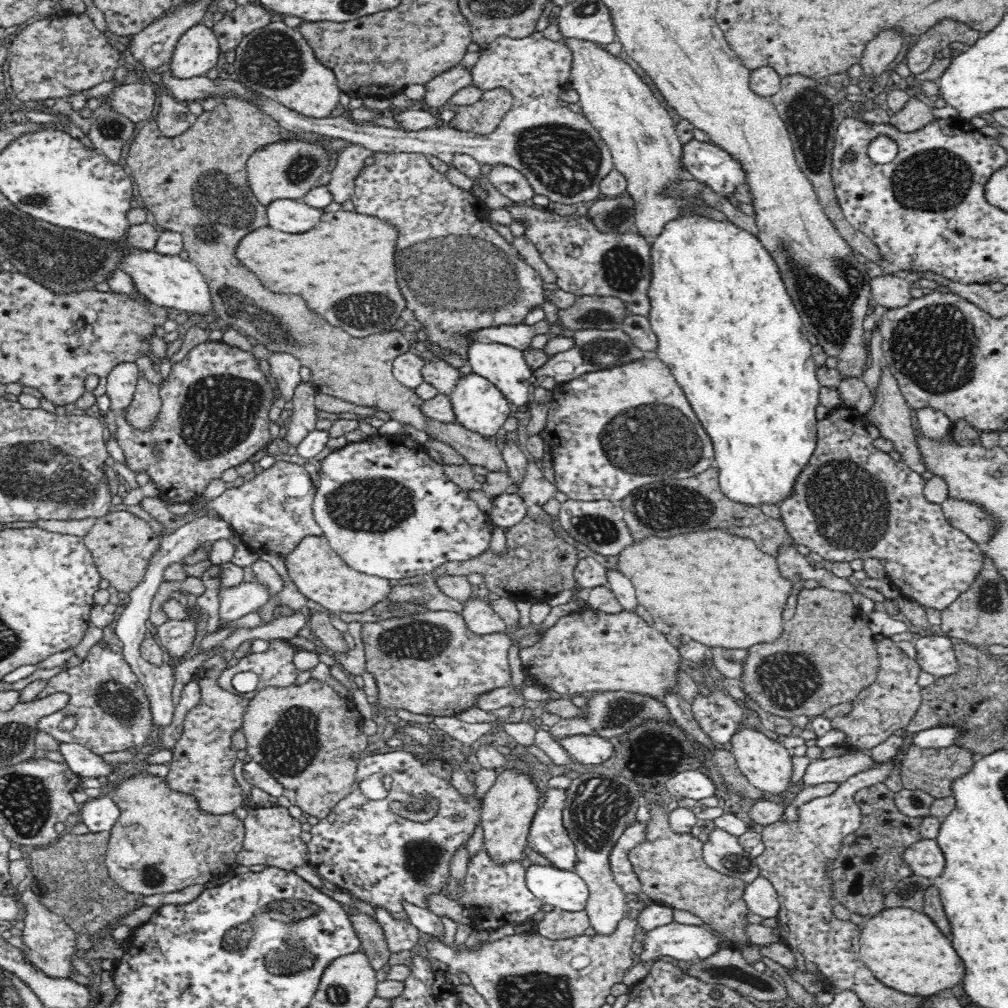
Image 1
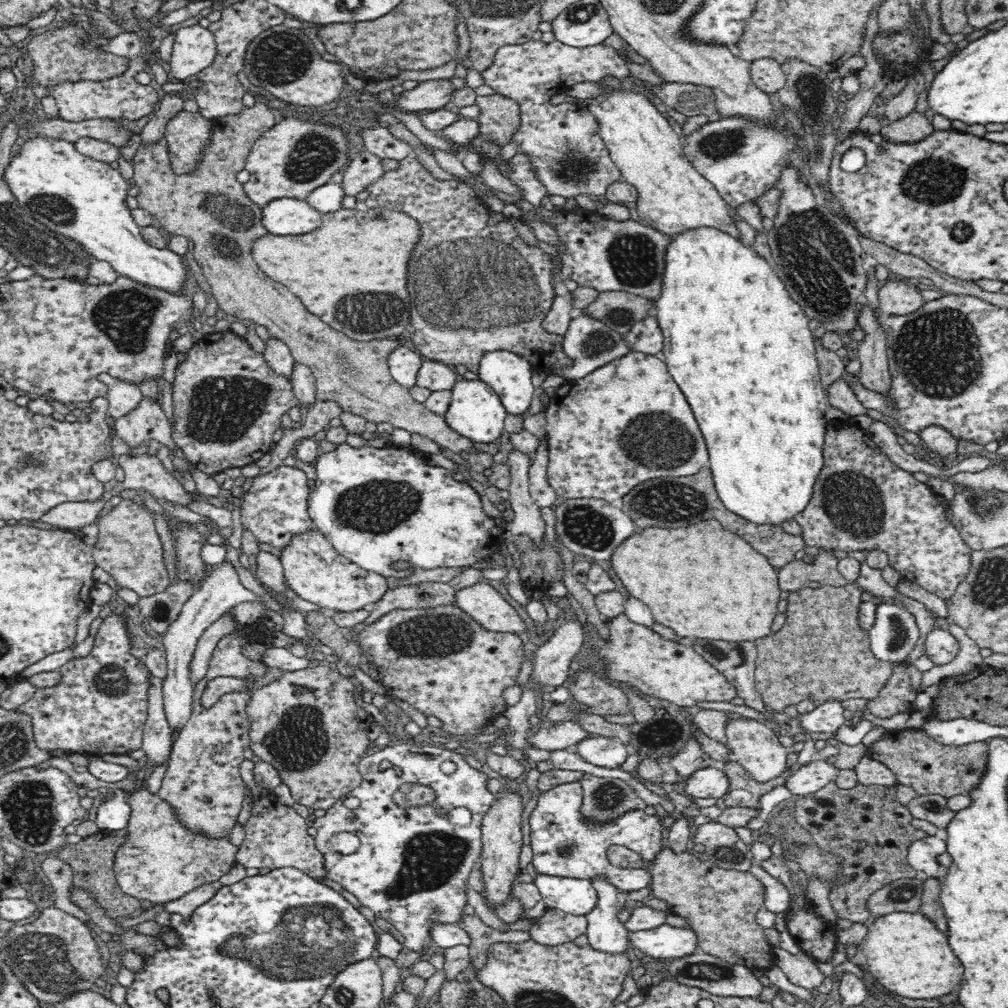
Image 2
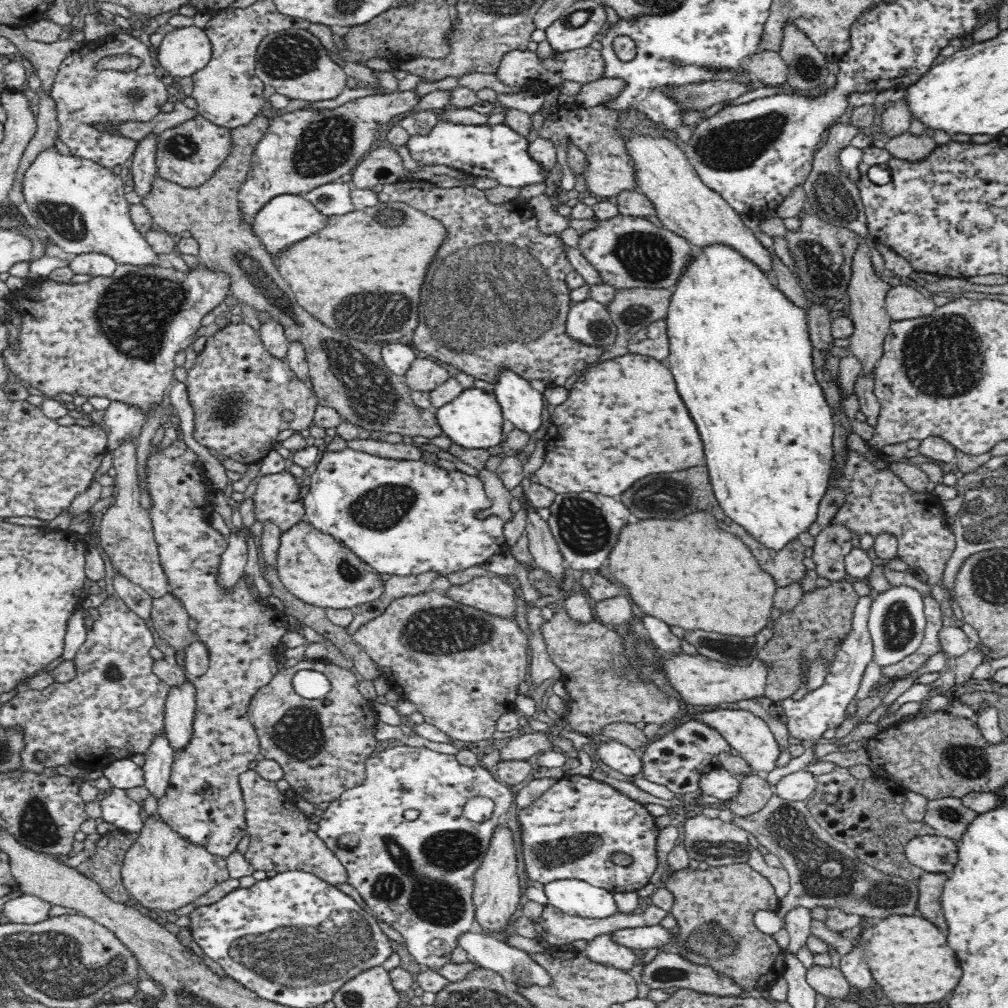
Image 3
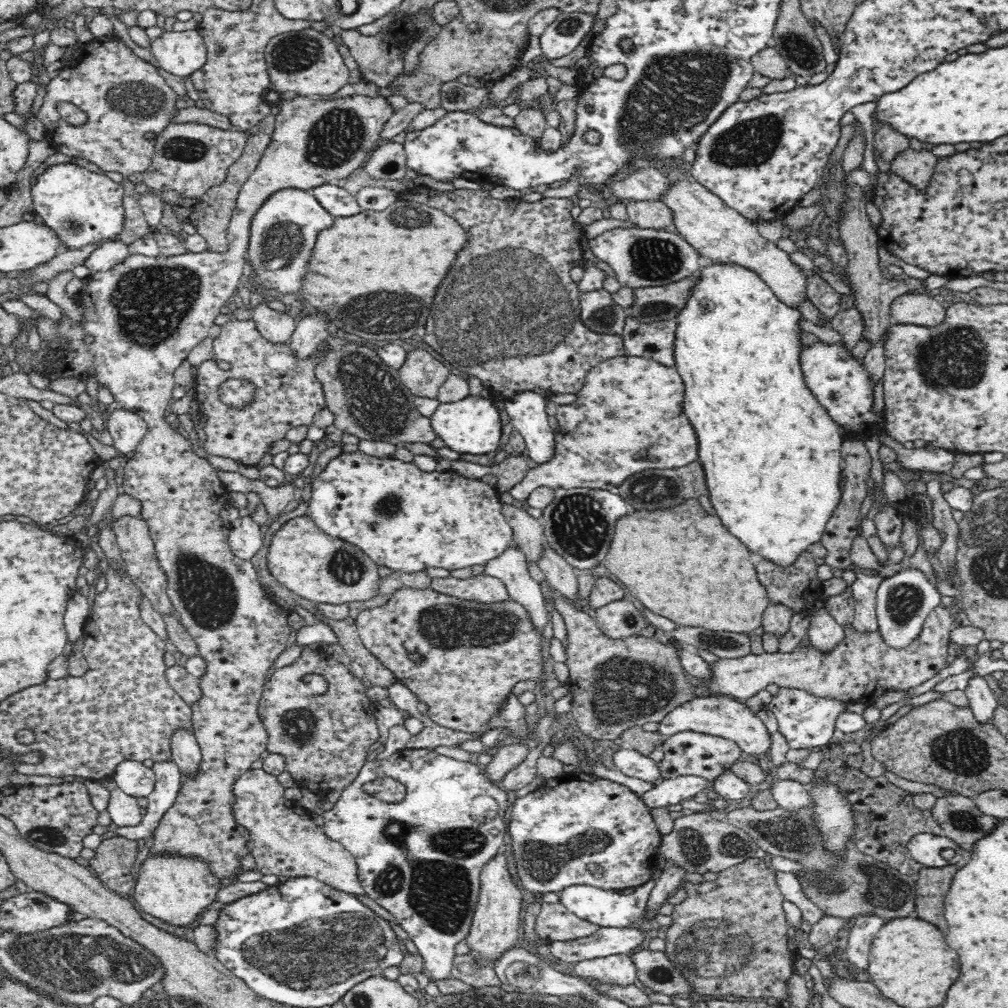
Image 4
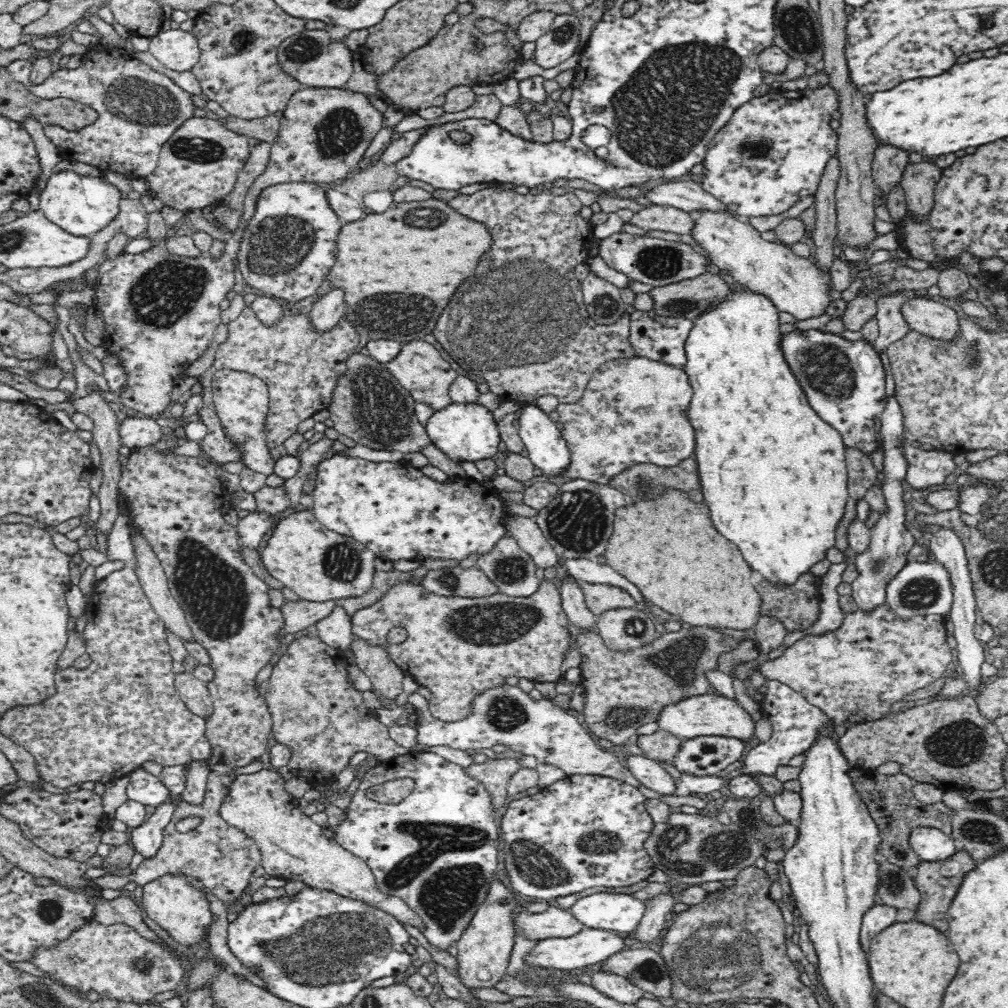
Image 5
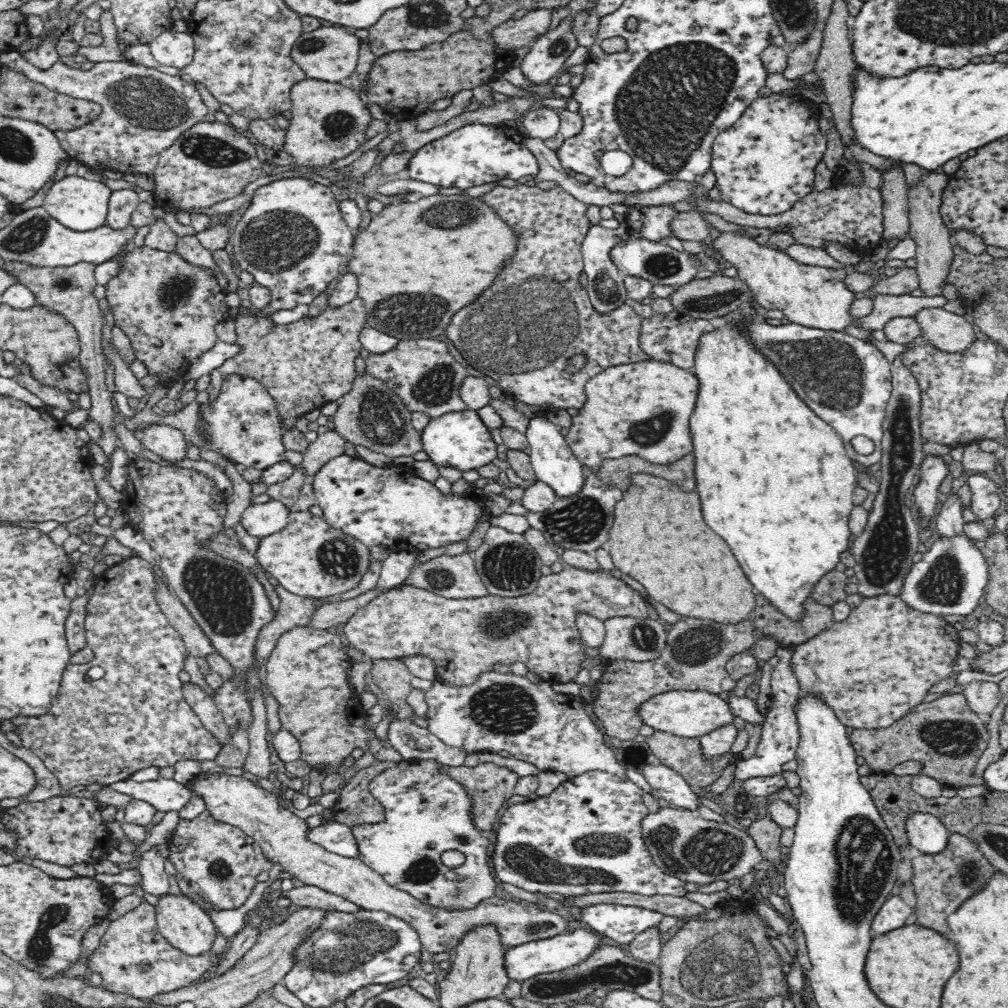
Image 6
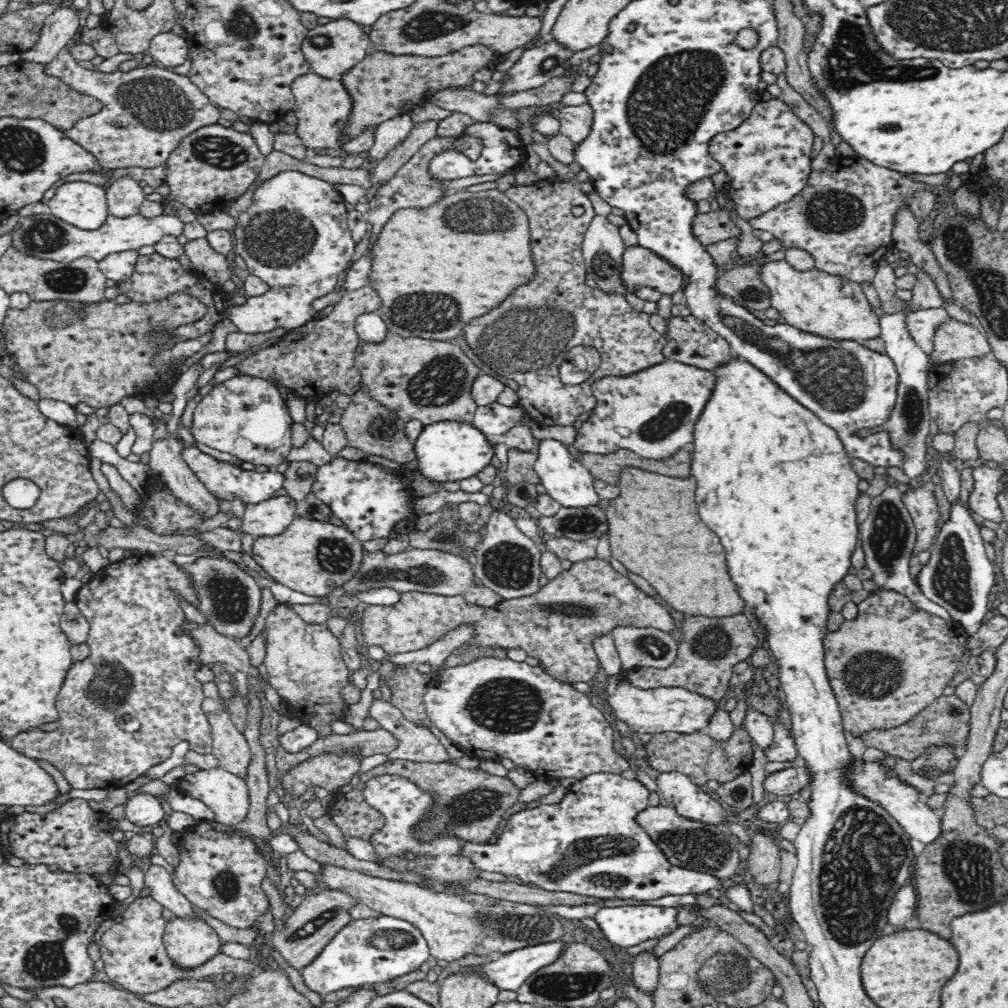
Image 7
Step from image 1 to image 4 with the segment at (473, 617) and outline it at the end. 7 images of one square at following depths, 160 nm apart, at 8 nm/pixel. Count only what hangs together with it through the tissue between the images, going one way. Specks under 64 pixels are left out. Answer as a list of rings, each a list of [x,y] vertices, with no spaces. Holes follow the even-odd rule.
[[[485,573],[467,578],[434,576],[431,580],[431,589],[465,601],[479,603],[499,603],[510,600],[505,584],[497,578]],[[557,590],[554,592],[556,592],[554,606],[564,620],[566,630],[566,643],[562,642],[562,647],[566,656],[564,664],[569,669],[569,678],[564,685],[572,697],[570,712],[579,729],[587,737],[616,740],[626,728],[642,727],[646,722],[660,722],[678,705],[696,698],[695,687],[688,682],[686,671],[680,665],[676,647],[672,643],[661,644],[655,639],[637,635],[610,638],[600,630],[590,611],[581,610],[575,603],[566,600]]]

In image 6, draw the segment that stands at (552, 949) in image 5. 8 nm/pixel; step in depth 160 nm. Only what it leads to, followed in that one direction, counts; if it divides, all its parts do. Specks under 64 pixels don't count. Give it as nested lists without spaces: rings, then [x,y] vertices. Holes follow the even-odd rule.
[[[577,929],[572,933],[562,933],[552,938],[544,938],[512,947],[505,952],[505,967],[509,978],[522,982],[537,974],[548,974],[569,969],[584,962],[601,947],[603,936],[586,929]]]

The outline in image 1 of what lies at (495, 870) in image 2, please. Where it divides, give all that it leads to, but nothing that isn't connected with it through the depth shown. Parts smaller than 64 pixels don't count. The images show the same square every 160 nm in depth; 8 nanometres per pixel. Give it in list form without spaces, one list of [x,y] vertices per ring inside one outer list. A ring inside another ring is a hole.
[[[515,768],[504,770],[497,776],[496,782],[484,796],[481,821],[485,849],[500,864],[506,860],[520,860],[520,854],[527,847],[531,822],[540,806],[540,792],[529,774]]]

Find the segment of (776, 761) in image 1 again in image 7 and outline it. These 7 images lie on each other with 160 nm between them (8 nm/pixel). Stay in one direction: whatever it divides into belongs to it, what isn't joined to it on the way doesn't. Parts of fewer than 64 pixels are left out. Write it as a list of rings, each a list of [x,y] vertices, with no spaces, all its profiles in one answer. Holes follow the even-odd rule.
[[[620,675],[607,678],[607,696],[614,714],[628,724],[632,732],[692,734],[705,731],[712,715],[718,710],[718,700],[680,687],[658,687],[642,690],[630,685]]]

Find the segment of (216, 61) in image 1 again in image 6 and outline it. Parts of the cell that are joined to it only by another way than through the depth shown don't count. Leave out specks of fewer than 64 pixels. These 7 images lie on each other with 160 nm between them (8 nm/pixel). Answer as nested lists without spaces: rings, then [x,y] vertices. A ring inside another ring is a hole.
[[[166,31],[149,42],[151,53],[162,66],[182,70],[192,61],[195,41],[188,32]]]

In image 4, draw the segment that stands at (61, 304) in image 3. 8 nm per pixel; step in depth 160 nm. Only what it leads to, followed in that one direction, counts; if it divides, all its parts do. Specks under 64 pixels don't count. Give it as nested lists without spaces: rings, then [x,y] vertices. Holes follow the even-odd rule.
[[[294,95],[289,101],[278,104],[280,104],[280,111],[275,116],[275,126],[274,130],[270,134],[270,142],[268,142],[268,146],[266,146],[266,150],[264,150],[264,154],[262,154],[262,158],[260,158],[260,162],[258,162],[256,170],[250,174],[248,180],[241,186],[239,195],[237,196],[236,208],[233,210],[233,215],[231,216],[231,220],[229,222],[228,250],[220,254],[212,254],[210,252],[193,253],[188,251],[174,256],[164,256],[160,254],[157,257],[148,257],[144,256],[143,254],[134,255],[130,253],[124,262],[121,262],[114,267],[114,270],[91,274],[88,283],[84,284],[80,295],[77,299],[75,299],[77,304],[81,306],[83,313],[81,318],[83,318],[83,320],[74,321],[70,319],[70,317],[66,315],[66,311],[62,309],[62,317],[60,320],[54,321],[54,323],[58,333],[61,335],[61,339],[64,339],[66,344],[55,350],[48,350],[48,354],[46,354],[46,356],[44,356],[42,359],[42,362],[40,362],[44,368],[43,374],[47,376],[50,381],[55,381],[60,378],[76,378],[86,382],[90,378],[94,378],[97,382],[98,389],[100,387],[106,386],[108,390],[110,390],[114,400],[116,400],[115,406],[137,413],[147,423],[146,434],[142,436],[142,440],[140,440],[138,443],[138,446],[134,451],[134,456],[132,456],[132,458],[126,462],[126,465],[124,466],[123,490],[125,491],[125,494],[129,494],[131,497],[136,498],[136,500],[140,500],[142,503],[143,507],[140,516],[148,523],[149,531],[155,544],[156,557],[158,559],[160,568],[167,576],[167,593],[169,599],[175,607],[175,613],[179,616],[182,624],[193,636],[193,640],[197,642],[199,654],[205,659],[207,664],[205,674],[199,677],[200,698],[198,698],[198,700],[191,705],[192,729],[195,737],[197,738],[197,743],[200,745],[202,754],[201,766],[199,767],[198,773],[191,774],[190,777],[183,778],[176,801],[174,804],[172,804],[172,806],[170,806],[170,808],[168,808],[167,812],[164,814],[164,817],[161,819],[159,826],[155,829],[154,846],[151,848],[151,854],[181,854],[181,856],[199,856],[200,858],[205,858],[205,860],[209,862],[211,871],[220,876],[226,883],[234,881],[234,874],[236,874],[236,872],[238,872],[238,870],[241,868],[240,860],[242,860],[242,858],[244,858],[244,856],[246,856],[246,854],[248,854],[250,851],[251,840],[246,827],[238,825],[238,823],[236,823],[236,819],[234,819],[233,806],[235,803],[235,795],[233,786],[234,783],[242,777],[242,774],[250,771],[252,763],[260,759],[260,754],[267,750],[266,742],[268,742],[268,733],[266,733],[264,725],[262,725],[260,722],[258,704],[261,694],[264,690],[263,686],[266,684],[269,674],[274,670],[274,661],[276,658],[278,658],[279,654],[282,654],[282,652],[286,650],[288,636],[292,634],[293,628],[287,621],[288,611],[278,606],[273,601],[273,598],[268,598],[266,595],[264,595],[262,583],[259,581],[259,576],[257,570],[254,568],[253,563],[244,559],[238,559],[230,549],[228,542],[228,534],[230,532],[229,523],[222,521],[222,518],[220,517],[220,510],[227,505],[229,495],[227,494],[228,490],[226,490],[225,486],[220,480],[220,477],[218,476],[217,470],[214,469],[214,467],[212,467],[212,465],[210,465],[205,458],[202,458],[200,454],[195,452],[191,440],[184,440],[184,438],[182,438],[182,436],[180,436],[180,434],[178,434],[178,432],[172,428],[172,425],[167,425],[164,414],[166,414],[166,408],[168,408],[168,404],[170,404],[170,398],[172,398],[172,388],[175,386],[173,374],[176,372],[176,368],[180,366],[182,360],[186,360],[188,354],[195,346],[200,344],[200,342],[208,337],[210,328],[214,326],[214,319],[220,315],[220,309],[226,305],[231,297],[234,296],[238,286],[243,284],[245,271],[247,270],[246,254],[247,248],[249,247],[251,222],[253,216],[257,213],[257,210],[262,206],[262,203],[271,194],[277,193],[278,190],[295,188],[310,191],[317,186],[322,186],[322,184],[328,184],[330,182],[342,183],[342,181],[344,181],[349,174],[352,174],[356,168],[360,168],[360,166],[362,166],[362,162],[365,162],[366,158],[369,157],[370,152],[376,148],[376,143],[378,142],[378,139],[381,138],[383,126],[386,124],[386,121],[395,113],[394,107],[388,103],[387,98],[380,95],[375,97],[370,97],[368,95],[350,95],[335,100],[321,100],[318,97],[312,98]],[[87,336],[92,336],[92,338],[94,338],[94,342],[92,344],[86,343],[85,339]]]

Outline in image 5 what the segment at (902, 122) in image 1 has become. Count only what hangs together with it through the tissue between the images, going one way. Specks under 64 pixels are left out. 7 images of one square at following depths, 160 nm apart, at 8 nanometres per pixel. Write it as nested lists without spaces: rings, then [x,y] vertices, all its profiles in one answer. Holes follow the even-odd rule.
[[[932,161],[908,162],[902,170],[900,184],[906,193],[909,214],[922,218],[934,206],[934,188],[942,169]]]

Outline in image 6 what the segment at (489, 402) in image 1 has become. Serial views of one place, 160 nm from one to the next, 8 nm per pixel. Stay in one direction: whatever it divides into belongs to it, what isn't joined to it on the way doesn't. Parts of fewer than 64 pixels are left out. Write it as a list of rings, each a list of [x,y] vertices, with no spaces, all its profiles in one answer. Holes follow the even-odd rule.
[[[462,410],[444,414],[442,417],[431,419],[421,431],[423,450],[428,453],[430,461],[438,466],[452,466],[460,471],[478,469],[484,464],[490,464],[498,456],[499,447],[490,433],[478,411]]]

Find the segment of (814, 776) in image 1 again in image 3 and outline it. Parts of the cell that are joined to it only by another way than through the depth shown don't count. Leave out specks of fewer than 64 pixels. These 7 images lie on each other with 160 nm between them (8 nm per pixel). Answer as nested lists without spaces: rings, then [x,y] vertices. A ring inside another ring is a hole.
[[[801,770],[784,776],[774,787],[774,792],[780,799],[806,802],[816,792],[817,776]]]

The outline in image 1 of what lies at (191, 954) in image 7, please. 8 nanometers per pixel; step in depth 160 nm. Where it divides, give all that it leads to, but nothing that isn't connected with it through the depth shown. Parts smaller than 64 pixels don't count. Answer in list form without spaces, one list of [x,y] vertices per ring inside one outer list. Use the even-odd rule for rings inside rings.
[[[119,765],[117,774],[111,779],[115,786],[108,786],[110,792],[107,795],[116,803],[120,812],[118,821],[109,831],[105,855],[105,865],[116,885],[134,896],[153,896],[177,892],[194,884],[216,882],[219,876],[240,867],[237,856],[246,836],[242,819],[234,813],[218,816],[204,813],[194,795],[170,789],[166,778],[152,773],[138,773],[119,782],[116,777],[120,776],[122,770]]]

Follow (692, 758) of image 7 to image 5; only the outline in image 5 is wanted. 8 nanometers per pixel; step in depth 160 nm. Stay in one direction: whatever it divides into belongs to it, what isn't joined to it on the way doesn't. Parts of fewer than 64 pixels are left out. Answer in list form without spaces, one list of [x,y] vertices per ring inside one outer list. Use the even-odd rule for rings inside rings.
[[[660,728],[653,734],[640,735],[634,740],[644,756],[658,762],[672,763],[680,746],[678,737]]]

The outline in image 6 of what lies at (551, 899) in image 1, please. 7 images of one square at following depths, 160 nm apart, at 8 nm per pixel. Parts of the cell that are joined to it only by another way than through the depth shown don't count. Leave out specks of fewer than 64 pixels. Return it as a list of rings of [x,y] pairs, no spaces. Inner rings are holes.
[[[596,904],[575,911],[594,932],[613,938],[620,944],[630,944],[650,926],[658,926],[664,915],[638,906]]]

